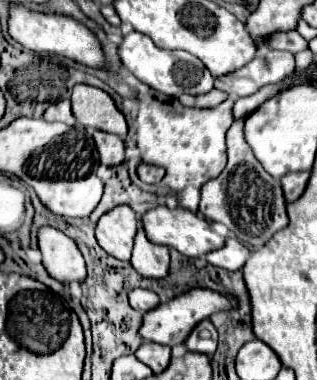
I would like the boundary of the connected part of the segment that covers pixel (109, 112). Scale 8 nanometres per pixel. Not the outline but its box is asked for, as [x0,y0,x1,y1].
[71,84,127,140]

